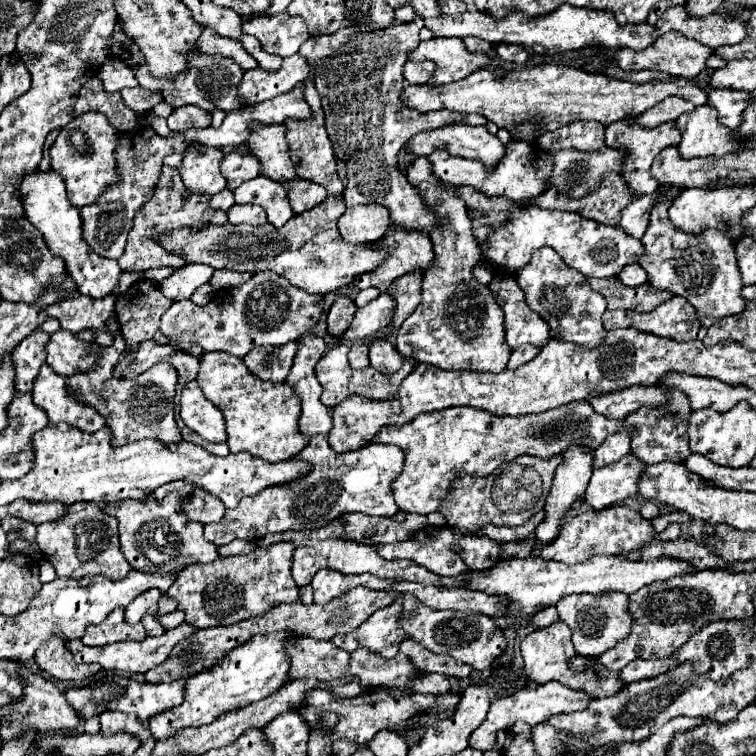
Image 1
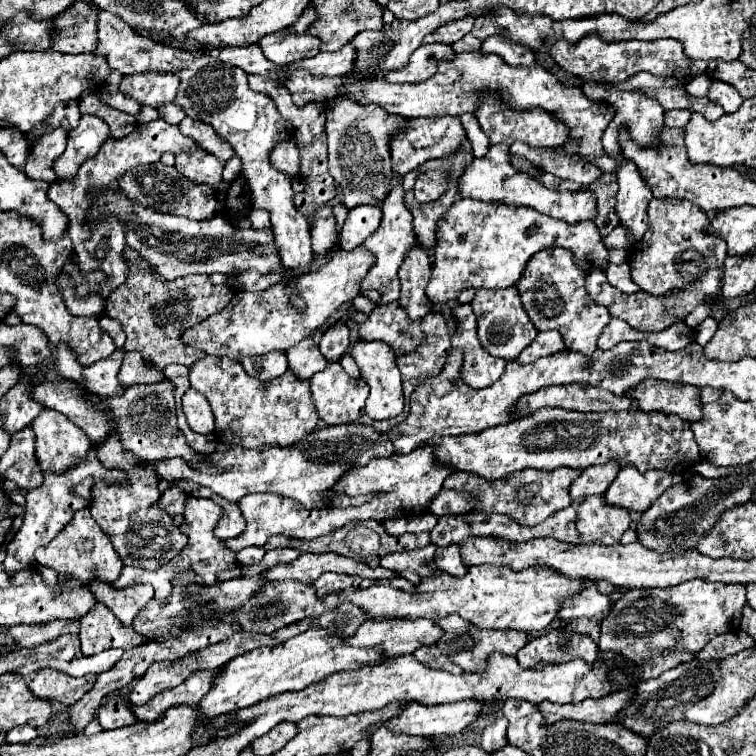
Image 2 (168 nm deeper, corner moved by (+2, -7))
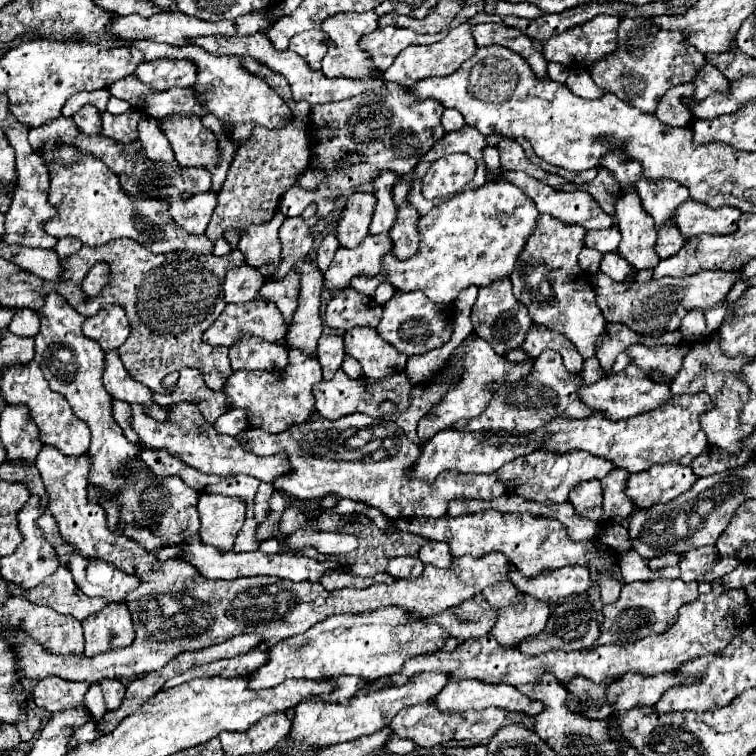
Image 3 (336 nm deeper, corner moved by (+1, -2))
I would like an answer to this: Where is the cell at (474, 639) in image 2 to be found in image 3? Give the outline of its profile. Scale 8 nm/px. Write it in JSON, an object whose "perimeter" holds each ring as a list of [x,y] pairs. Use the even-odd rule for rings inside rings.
{"perimeter":[[[498,582],[498,584],[492,586],[492,590],[488,588],[482,594],[488,594],[488,602],[490,602],[492,610],[496,610],[496,614],[498,614],[496,624],[490,630],[490,636],[494,636],[498,640],[498,644],[502,644],[506,648],[516,648],[522,640],[532,638],[532,636],[540,634],[540,630],[544,630],[546,620],[550,616],[548,604],[518,592],[512,582]]]}

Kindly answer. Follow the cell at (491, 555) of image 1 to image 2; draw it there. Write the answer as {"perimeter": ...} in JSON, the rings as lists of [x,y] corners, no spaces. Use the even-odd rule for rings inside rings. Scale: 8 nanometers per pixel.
{"perimeter":[[[449,545],[449,547],[437,547],[435,551],[435,557],[427,563],[429,567],[437,567],[437,571],[445,571],[453,577],[457,575],[465,575],[467,567],[461,559],[461,553],[459,553],[459,545]]]}

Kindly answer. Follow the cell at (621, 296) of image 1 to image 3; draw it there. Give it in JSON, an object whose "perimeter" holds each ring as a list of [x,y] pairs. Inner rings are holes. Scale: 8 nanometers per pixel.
{"perimeter":[[[702,270],[690,278],[660,278],[648,284],[636,282],[612,282],[606,274],[596,272],[594,276],[596,304],[602,310],[606,322],[622,322],[630,330],[648,336],[660,336],[668,330],[678,330],[682,318],[692,308],[714,308],[720,304],[732,286],[740,280],[740,270]]]}

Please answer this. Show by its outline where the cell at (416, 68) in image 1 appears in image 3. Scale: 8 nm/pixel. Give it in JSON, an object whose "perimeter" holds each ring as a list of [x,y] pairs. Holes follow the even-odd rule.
{"perimeter":[[[460,24],[458,28],[452,28],[452,32],[446,34],[436,44],[430,44],[430,46],[408,46],[406,50],[402,50],[402,54],[398,54],[398,58],[382,74],[382,78],[386,82],[396,82],[396,84],[400,84],[404,88],[410,88],[414,82],[418,82],[422,78],[446,76],[446,74],[456,72],[462,66],[462,62],[466,62],[474,52],[476,52],[476,42],[474,42],[474,36],[472,36],[472,28],[470,28],[470,24]]]}

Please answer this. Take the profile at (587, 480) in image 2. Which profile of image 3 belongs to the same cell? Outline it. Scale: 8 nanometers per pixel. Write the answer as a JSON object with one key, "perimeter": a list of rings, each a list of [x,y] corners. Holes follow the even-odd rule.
{"perimeter":[[[586,480],[578,486],[574,486],[570,490],[570,498],[568,498],[576,512],[582,514],[588,520],[600,522],[602,520],[602,486],[600,480]]]}

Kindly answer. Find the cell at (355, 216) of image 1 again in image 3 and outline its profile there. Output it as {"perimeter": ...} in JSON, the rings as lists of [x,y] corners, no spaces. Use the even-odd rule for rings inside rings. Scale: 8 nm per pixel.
{"perimeter":[[[354,192],[346,200],[346,210],[338,220],[338,240],[344,248],[356,248],[366,236],[370,218],[374,216],[374,194],[372,192]]]}

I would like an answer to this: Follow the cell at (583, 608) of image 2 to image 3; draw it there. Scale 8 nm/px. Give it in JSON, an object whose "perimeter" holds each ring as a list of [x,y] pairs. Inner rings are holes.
{"perimeter":[[[566,566],[566,568],[544,572],[536,578],[526,578],[514,568],[510,578],[520,592],[534,596],[550,606],[554,606],[554,602],[560,602],[560,598],[588,594],[592,586],[590,570],[584,566]]]}

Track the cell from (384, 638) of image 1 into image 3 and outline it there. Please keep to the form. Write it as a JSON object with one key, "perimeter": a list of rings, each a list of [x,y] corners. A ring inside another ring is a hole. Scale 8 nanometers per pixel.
{"perimeter":[[[476,594],[476,598],[462,602],[462,606],[446,610],[434,618],[422,618],[422,622],[438,622],[450,636],[468,640],[486,636],[496,622],[496,612],[482,594]]]}

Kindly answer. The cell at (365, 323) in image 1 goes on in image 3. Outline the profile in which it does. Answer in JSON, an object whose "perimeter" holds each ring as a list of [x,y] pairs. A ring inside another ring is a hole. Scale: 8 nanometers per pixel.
{"perimeter":[[[396,290],[394,298],[382,306],[384,314],[376,332],[392,344],[402,354],[424,354],[428,350],[440,348],[452,336],[452,306],[442,306],[430,302],[422,292],[402,292]]]}

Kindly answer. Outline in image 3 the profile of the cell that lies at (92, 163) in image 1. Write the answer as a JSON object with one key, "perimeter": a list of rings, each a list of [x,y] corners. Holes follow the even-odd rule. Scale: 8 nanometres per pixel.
{"perimeter":[[[86,104],[82,106],[74,116],[74,122],[82,134],[100,134],[102,132],[102,122],[100,122],[100,112],[96,106]]]}

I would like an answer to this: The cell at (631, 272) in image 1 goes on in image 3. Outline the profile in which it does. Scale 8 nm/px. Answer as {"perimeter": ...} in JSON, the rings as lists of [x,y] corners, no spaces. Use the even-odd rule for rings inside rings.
{"perimeter":[[[616,252],[604,254],[604,258],[600,262],[600,270],[606,276],[610,276],[614,282],[624,282],[626,276],[632,274],[632,266],[622,256],[618,256]]]}

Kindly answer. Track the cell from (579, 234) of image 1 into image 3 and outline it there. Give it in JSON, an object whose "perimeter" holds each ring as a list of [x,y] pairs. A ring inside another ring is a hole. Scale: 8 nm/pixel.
{"perimeter":[[[486,182],[476,190],[454,194],[448,202],[434,206],[434,210],[420,218],[418,228],[422,244],[414,258],[402,262],[390,252],[382,258],[382,272],[378,276],[352,278],[350,286],[372,296],[378,284],[386,280],[396,290],[422,290],[432,302],[450,304],[468,286],[490,286],[490,282],[512,274],[518,254],[536,228],[536,206],[532,198],[510,182]]]}

